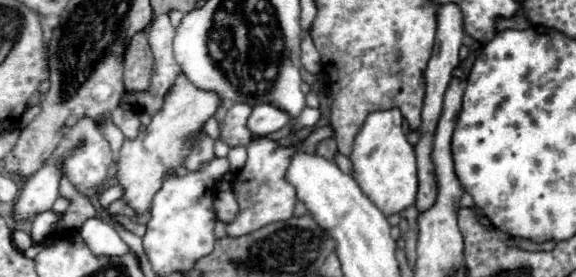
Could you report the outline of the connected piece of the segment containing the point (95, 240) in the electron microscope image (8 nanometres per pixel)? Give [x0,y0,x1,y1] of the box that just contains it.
[80,216,132,258]

